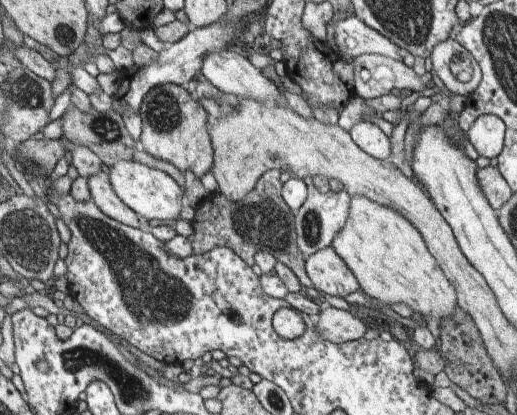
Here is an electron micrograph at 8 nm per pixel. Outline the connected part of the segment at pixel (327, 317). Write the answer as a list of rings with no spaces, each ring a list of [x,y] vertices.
[[[324,304],[314,319],[318,332],[330,342],[340,344],[363,338],[369,326],[361,317],[353,316],[347,310]]]

